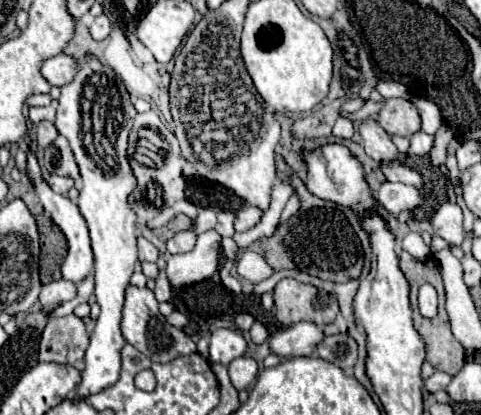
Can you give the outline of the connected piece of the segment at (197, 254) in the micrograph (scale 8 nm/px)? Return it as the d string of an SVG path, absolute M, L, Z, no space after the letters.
M206 231L198 235L192 251L166 257L166 277L172 287L186 287L212 277L218 271L220 235Z

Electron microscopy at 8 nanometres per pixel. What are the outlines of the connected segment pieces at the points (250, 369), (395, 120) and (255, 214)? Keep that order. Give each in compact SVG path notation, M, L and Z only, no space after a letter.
M238 357L228 365L232 385L240 391L246 389L256 379L256 361L250 357Z
M386 99L378 113L378 123L386 133L412 137L420 131L420 115L414 103L404 99Z
M246 205L242 207L238 213L236 213L236 221L234 221L234 229L236 231L248 231L252 229L262 217L262 211L258 207L252 207L252 205Z

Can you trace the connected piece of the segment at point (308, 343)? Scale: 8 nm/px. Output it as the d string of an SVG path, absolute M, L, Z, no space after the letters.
M302 321L270 335L270 351L278 357L312 357L322 337L322 327Z

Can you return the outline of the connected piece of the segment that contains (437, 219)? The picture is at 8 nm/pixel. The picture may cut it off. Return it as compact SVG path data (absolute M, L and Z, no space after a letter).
M446 201L440 205L440 209L430 219L434 233L448 241L450 245L460 245L464 239L464 227L462 227L462 209L458 203Z

